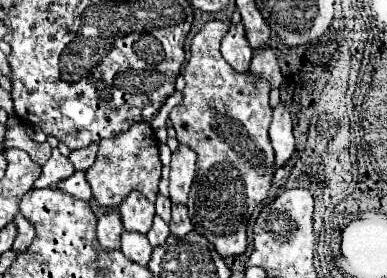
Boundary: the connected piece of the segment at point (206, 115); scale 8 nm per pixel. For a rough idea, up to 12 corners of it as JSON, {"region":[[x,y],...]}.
{"region":[[208,21],[170,111],[198,155],[194,231],[222,257],[274,181],[270,87]]}

